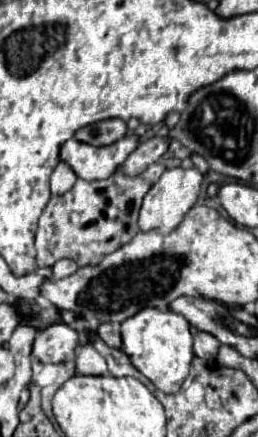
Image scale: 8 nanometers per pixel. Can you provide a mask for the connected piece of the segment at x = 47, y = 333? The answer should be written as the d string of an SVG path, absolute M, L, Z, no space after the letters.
M54 322L40 330L32 342L32 354L42 364L64 362L78 344L78 332L62 322Z

